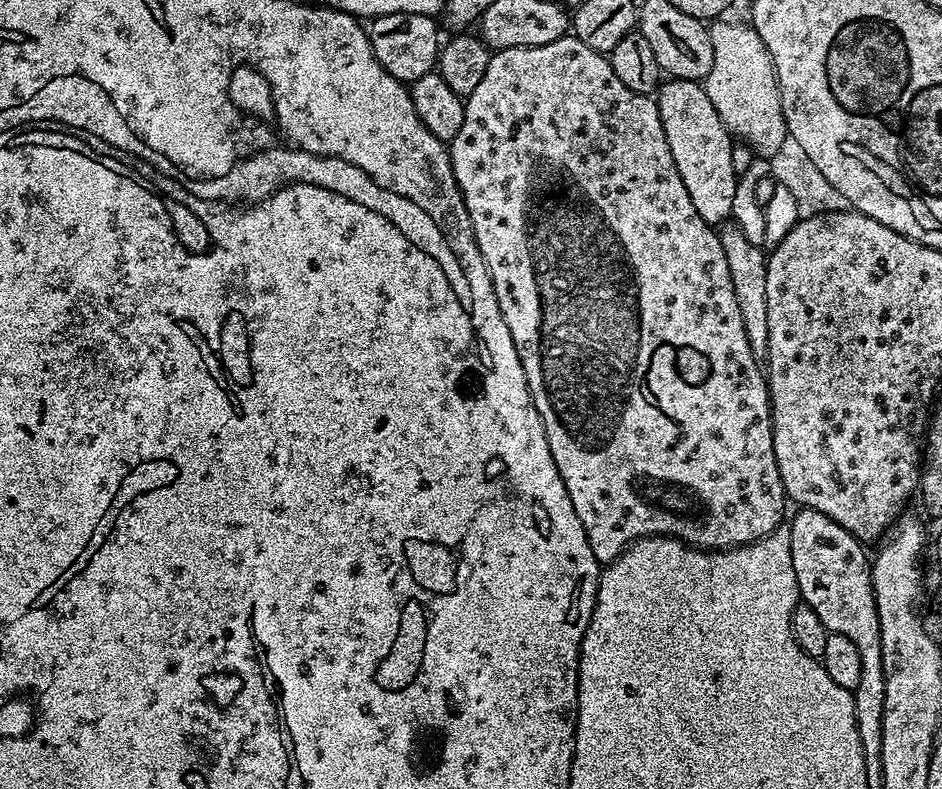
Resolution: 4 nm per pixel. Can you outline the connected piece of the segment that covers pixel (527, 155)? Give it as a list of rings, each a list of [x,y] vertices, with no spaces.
[[[569,34],[550,42],[546,46],[533,48],[501,48],[492,52],[490,62],[486,66],[486,74],[482,74],[482,82],[464,100],[464,117],[458,134],[448,144],[448,157],[454,170],[454,178],[458,182],[458,190],[464,199],[466,210],[470,214],[470,226],[474,230],[474,238],[482,258],[486,262],[486,270],[492,279],[494,294],[498,298],[498,306],[502,310],[502,318],[506,322],[506,330],[510,330],[510,338],[514,342],[514,350],[518,350],[518,358],[522,362],[522,370],[526,374],[528,389],[532,395],[534,406],[542,418],[542,426],[546,430],[546,442],[550,442],[550,454],[554,458],[554,466],[558,466],[558,474],[566,486],[566,494],[570,494],[570,506],[574,506],[574,514],[578,514],[578,522],[586,530],[586,538],[590,542],[590,550],[594,550],[594,558],[602,566],[613,564],[622,553],[637,540],[645,536],[672,536],[683,544],[705,550],[727,550],[743,548],[760,540],[776,528],[781,527],[784,516],[786,497],[782,478],[778,474],[778,462],[774,454],[774,438],[772,437],[772,403],[768,397],[768,381],[761,361],[750,350],[750,338],[746,338],[746,326],[742,326],[742,313],[738,310],[738,298],[734,298],[734,282],[730,278],[730,269],[726,262],[726,253],[715,227],[702,220],[690,196],[686,185],[679,177],[674,157],[670,154],[669,143],[663,130],[659,106],[652,96],[643,96],[630,86],[625,86],[614,74],[611,59],[603,52],[590,50],[586,42],[582,42],[574,34]]]

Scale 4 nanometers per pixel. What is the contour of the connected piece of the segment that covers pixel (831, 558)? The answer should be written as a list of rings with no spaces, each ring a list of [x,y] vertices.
[[[813,508],[795,509],[796,517],[788,528],[790,534],[790,558],[794,560],[794,574],[798,578],[798,590],[803,603],[808,604],[818,618],[822,618],[822,626],[832,634],[840,634],[854,642],[861,658],[861,678],[852,692],[854,698],[854,718],[858,722],[858,730],[862,734],[879,734],[882,730],[882,714],[886,706],[884,693],[884,663],[882,662],[882,638],[878,622],[878,606],[876,595],[872,589],[872,566],[870,556],[864,553],[865,545],[856,540],[834,518],[826,518]]]

